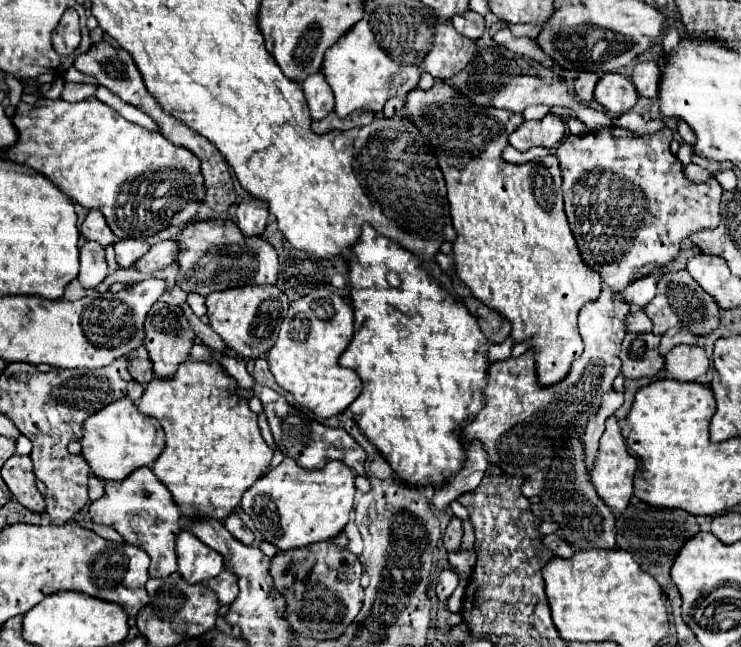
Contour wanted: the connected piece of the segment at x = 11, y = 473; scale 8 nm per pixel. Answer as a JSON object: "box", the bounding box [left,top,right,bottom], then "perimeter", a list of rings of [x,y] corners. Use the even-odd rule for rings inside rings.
{"box":[2,456,44,512],"perimeter":[[[12,456],[2,466],[2,478],[12,496],[32,512],[44,512],[44,496],[36,488],[36,476],[28,456]]]}

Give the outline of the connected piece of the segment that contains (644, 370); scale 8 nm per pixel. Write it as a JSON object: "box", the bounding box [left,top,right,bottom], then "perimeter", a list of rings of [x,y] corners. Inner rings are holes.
{"box":[620,334,664,380],"perimeter":[[[626,334],[620,350],[624,378],[636,380],[656,376],[656,372],[664,366],[662,356],[658,354],[658,344],[660,338],[654,334]]]}

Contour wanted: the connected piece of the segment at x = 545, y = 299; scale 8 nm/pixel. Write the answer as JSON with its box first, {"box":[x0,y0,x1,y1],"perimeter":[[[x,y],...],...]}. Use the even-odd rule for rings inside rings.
{"box":[406,80,602,386],"perimeter":[[[434,80],[430,90],[414,88],[406,96],[406,118],[428,140],[442,176],[448,188],[450,216],[458,238],[454,242],[454,266],[458,278],[472,290],[472,294],[486,306],[494,308],[512,322],[514,342],[532,338],[536,348],[536,366],[540,384],[550,386],[562,380],[570,364],[582,354],[584,344],[578,334],[578,310],[598,298],[602,282],[598,272],[584,266],[576,248],[574,236],[568,228],[568,220],[562,204],[562,180],[556,156],[548,156],[546,162],[510,164],[502,158],[502,150],[508,146],[508,134],[524,121],[522,114],[510,114],[508,110],[496,110],[492,106],[478,106],[464,94],[460,94],[446,80]]]}

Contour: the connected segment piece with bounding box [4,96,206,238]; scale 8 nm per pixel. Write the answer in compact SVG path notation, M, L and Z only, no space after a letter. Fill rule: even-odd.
M94 96L82 102L66 102L62 98L46 100L46 104L40 104L38 108L20 106L12 122L20 138L12 148L4 150L4 158L32 166L34 170L50 178L68 198L76 200L84 208L100 210L106 216L110 230L118 238L148 238L168 226L182 226L190 222L196 216L198 208L204 204L206 188L198 156L194 156L186 148L174 146L160 132L152 132L128 122L114 108ZM154 208L158 212L156 218L148 218L148 212Z

